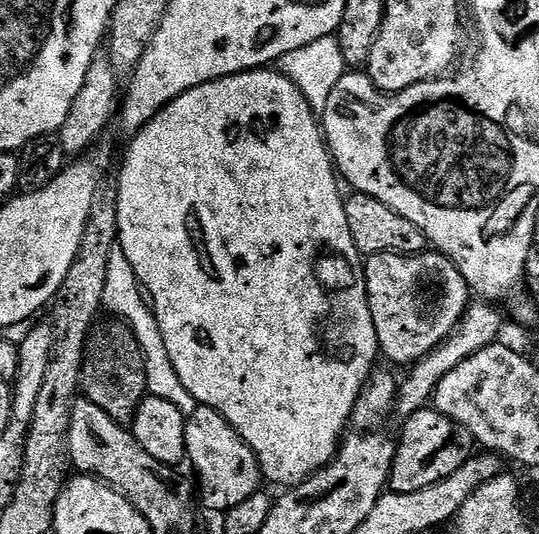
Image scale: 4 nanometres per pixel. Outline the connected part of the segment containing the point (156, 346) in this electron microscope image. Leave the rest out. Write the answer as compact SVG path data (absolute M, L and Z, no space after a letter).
M116 251L110 254L110 270L106 272L106 294L102 301L103 307L113 312L113 317L119 318L123 323L134 330L138 338L138 346L142 346L142 354L146 358L146 386L148 395L154 398L166 398L166 402L174 402L178 410L187 418L194 414L197 402L194 394L182 386L182 378L178 378L178 370L174 370L174 362L170 362L170 353L166 351L166 342L162 340L162 330L156 321L155 311L146 299L146 293L140 279L134 274L134 266L130 266L130 258L126 254Z

